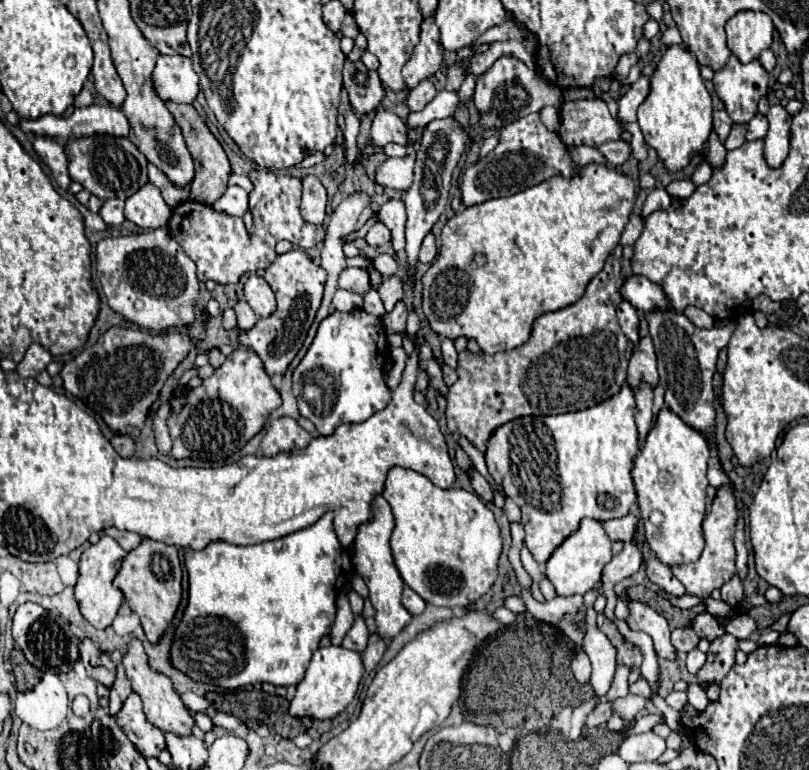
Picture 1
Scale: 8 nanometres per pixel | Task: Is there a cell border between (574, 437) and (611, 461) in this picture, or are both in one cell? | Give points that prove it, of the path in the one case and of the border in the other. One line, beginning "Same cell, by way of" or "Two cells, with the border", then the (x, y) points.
Same cell, by way of (604, 435)

